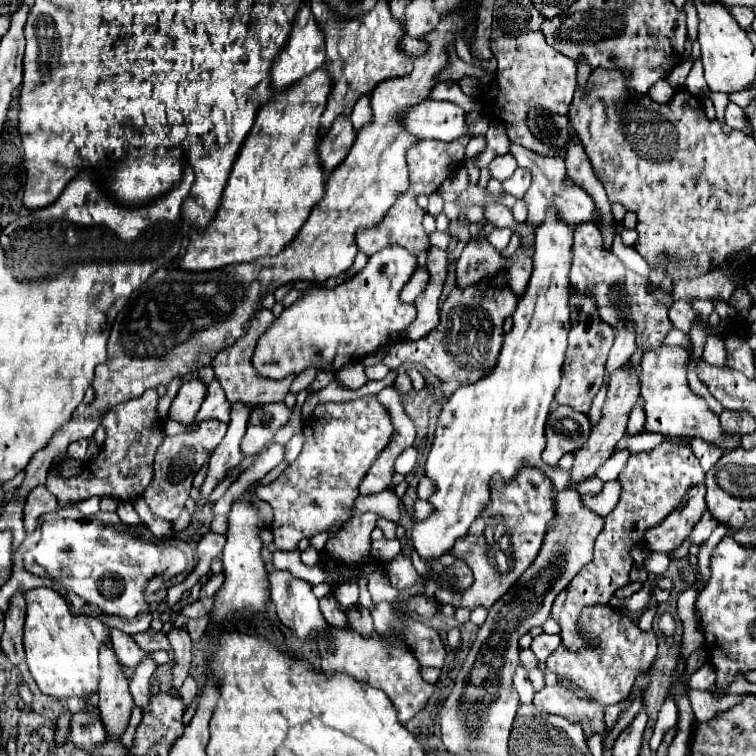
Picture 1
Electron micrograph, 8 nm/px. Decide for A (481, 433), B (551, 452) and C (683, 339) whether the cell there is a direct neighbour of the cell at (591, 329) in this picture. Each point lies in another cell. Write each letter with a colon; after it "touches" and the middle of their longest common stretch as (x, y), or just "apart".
A: touches (567, 347)
B: touches (573, 408)
C: apart

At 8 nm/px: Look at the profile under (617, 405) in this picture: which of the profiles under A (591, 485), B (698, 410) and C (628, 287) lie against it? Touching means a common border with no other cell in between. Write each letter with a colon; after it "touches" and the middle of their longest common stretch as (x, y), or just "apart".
A: touches (584, 478)
B: touches (640, 385)
C: apart

